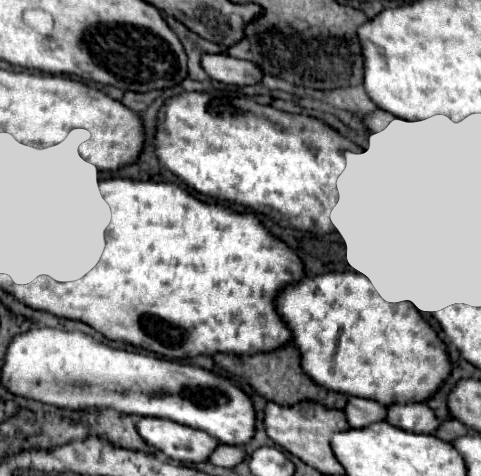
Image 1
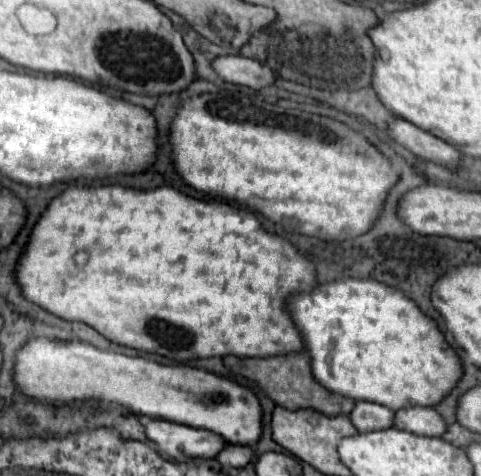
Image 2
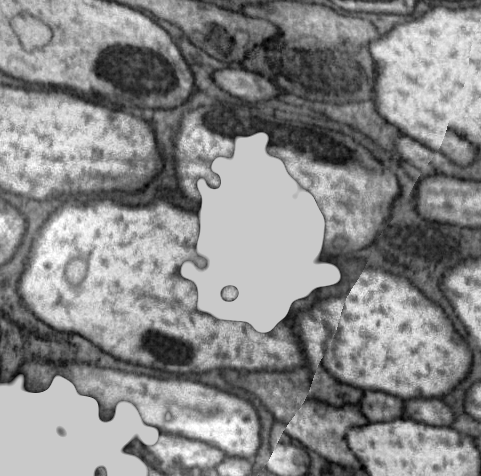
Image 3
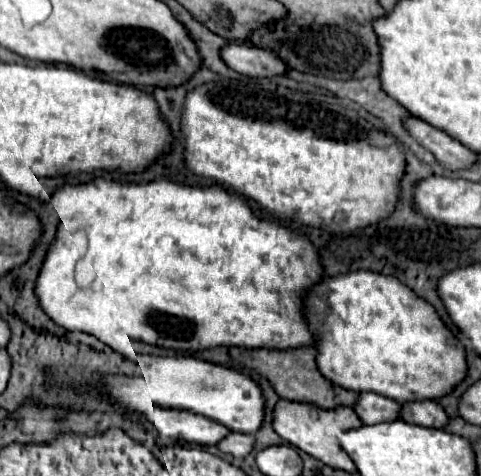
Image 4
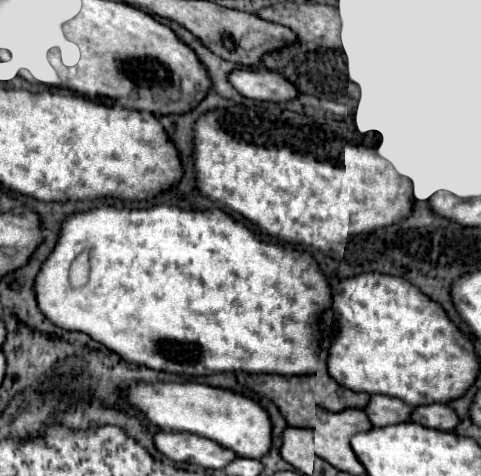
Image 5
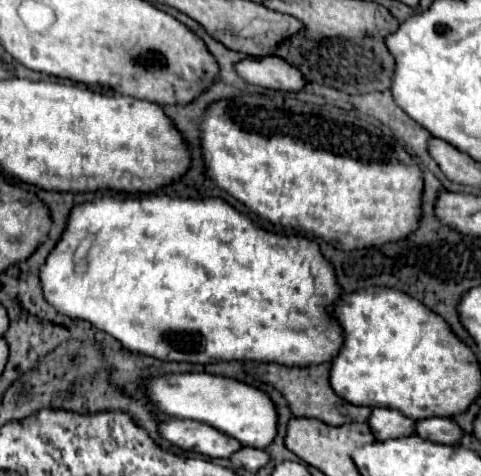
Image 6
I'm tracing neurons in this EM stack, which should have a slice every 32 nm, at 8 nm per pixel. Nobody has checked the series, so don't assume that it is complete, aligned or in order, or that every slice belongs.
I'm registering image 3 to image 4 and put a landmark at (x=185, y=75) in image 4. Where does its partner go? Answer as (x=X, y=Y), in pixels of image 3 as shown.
(x=185, y=99)

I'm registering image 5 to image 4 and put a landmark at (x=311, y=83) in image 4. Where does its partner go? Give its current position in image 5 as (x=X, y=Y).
(x=315, y=107)

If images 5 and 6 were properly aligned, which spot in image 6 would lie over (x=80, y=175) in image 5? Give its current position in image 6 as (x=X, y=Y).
(x=81, y=163)

